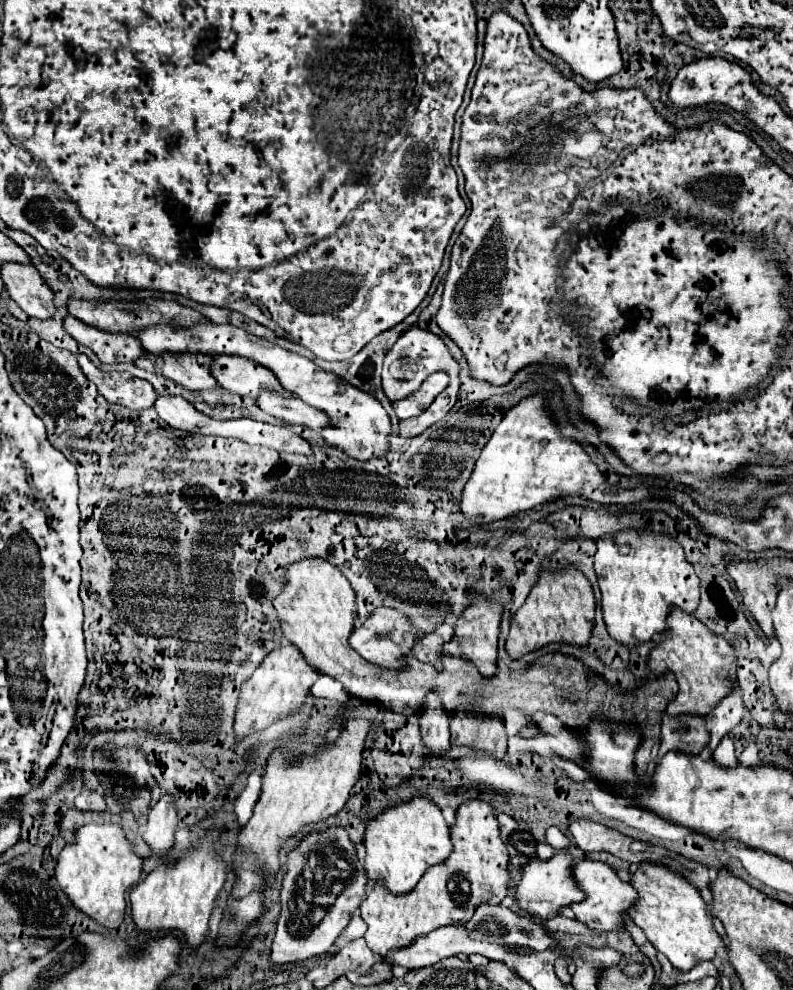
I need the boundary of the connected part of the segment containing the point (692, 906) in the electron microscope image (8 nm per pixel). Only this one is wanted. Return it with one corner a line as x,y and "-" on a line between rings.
640,862
636,872
630,874
630,884
638,892
636,906
632,906
632,920
646,932
646,938
662,952
676,968
688,972
702,960
712,960
716,956
722,940
714,932
712,920
706,912
706,902
702,900
698,888
694,888
686,878
672,872
656,862

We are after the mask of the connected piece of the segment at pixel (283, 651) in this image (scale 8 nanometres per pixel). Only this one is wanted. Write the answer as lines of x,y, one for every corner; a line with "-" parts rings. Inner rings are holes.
282,644
276,650
272,650
272,654
268,654
264,662
254,670
250,680
242,684
242,692
236,708
236,724
234,724
236,740
242,740
252,732
270,726
276,718
290,714
292,710
298,710
300,704
306,700
310,686
318,678
320,672
308,666
308,662
304,662
304,656
300,654
300,650
296,650
296,646

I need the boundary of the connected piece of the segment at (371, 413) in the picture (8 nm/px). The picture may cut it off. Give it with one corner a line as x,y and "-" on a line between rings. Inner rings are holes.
286,352
286,390
298,394
306,404
328,412
332,428
324,432
324,440
332,448
344,452
348,458
354,458
358,462
384,458
388,454
388,438
392,432
390,416
386,414
380,400
376,400
372,394
354,388
336,374
330,374
318,366
314,368
312,376
310,360
294,352

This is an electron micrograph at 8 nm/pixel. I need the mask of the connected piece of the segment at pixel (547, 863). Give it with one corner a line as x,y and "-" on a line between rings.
566,850
554,854
550,860
530,858
530,862
520,868
522,878
516,886
518,906
532,916
554,918
562,906
568,906
572,902
580,902
584,898
584,894
578,890
576,882
572,880
572,864
574,864
574,858

